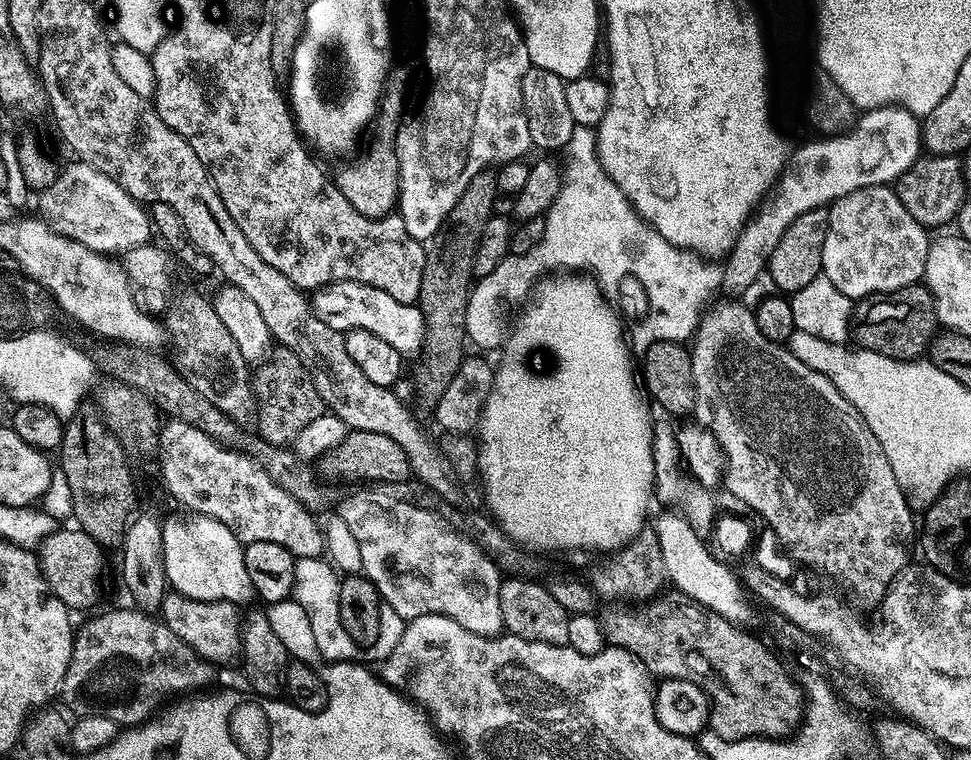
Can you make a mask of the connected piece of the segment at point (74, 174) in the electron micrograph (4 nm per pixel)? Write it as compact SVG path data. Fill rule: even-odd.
M75 162L59 173L55 182L39 193L40 212L45 224L55 232L82 242L95 252L123 254L134 246L142 246L153 239L154 229L145 205L135 200L114 178L106 178L102 170L83 162Z

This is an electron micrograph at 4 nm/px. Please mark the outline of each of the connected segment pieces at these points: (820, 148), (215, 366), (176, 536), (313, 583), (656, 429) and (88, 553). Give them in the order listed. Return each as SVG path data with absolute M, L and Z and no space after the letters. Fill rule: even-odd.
M896 105L865 111L845 135L814 139L793 151L775 192L745 224L727 255L726 266L721 269L721 291L730 295L727 297L738 300L744 296L766 270L767 258L778 246L782 234L802 214L827 207L856 189L895 183L920 158L923 147L921 121L912 112Z
M188 292L177 300L175 297L162 323L167 339L176 347L174 365L182 378L230 419L251 421L256 411L256 398L252 394L250 364L242 358L242 350L238 350L238 342L234 342L222 318L218 318L215 303L209 297L207 300L196 292Z
M180 510L180 513L164 518L161 528L163 565L166 566L167 580L173 591L182 593L184 597L194 598L196 601L228 601L237 606L245 606L244 604L251 599L255 599L256 590L246 569L243 544L224 523L208 515Z
M315 556L314 558L299 558L294 570L294 586L292 596L306 610L310 618L311 629L314 630L315 643L320 651L321 661L332 660L333 665L352 662L362 652L361 645L346 634L346 626L342 626L342 618L338 618L338 590L340 589L341 577L336 568L327 559Z
M653 403L650 408L653 425L652 457L655 458L656 474L653 484L655 501L668 506L670 510L679 510L684 513L691 523L692 528L702 538L707 537L713 529L716 511L715 496L707 488L696 482L683 468L684 453L680 448L674 418L665 407Z
M75 527L64 528L52 533L38 552L40 567L48 578L52 593L70 610L76 608L95 609L100 600L100 579L104 576L105 549L90 534Z

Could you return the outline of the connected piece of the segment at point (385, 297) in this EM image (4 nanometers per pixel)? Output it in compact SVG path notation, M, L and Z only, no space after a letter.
M343 280L315 289L311 293L310 303L312 313L322 318L326 326L334 326L334 330L345 334L350 330L370 330L370 334L378 334L378 338L390 342L390 346L394 346L394 350L398 350L405 358L415 357L423 344L425 320L420 308L416 304L390 298L386 290L378 290L362 282Z

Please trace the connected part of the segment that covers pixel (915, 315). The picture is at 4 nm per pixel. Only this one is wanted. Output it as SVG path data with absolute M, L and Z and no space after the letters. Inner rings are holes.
M923 283L911 284L891 294L865 296L852 310L850 336L855 347L886 354L895 360L915 360L923 357L937 332L936 299Z

